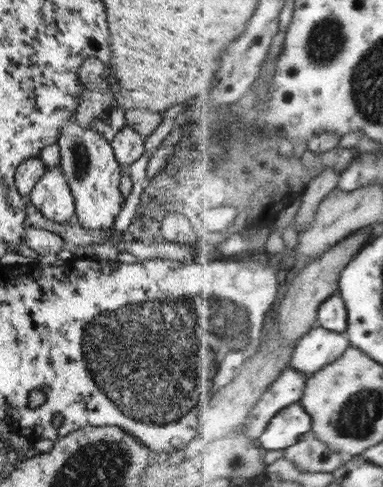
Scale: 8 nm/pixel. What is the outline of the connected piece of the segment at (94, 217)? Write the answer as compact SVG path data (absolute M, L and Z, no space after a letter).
M70 118L59 129L56 146L58 147L59 163L63 176L67 181L71 196L73 197L74 220L89 230L111 230L111 224L121 209L123 198L119 194L119 178L121 170L119 163L115 161L112 147L109 142L93 129L92 124L87 127L81 127L75 124L74 118Z

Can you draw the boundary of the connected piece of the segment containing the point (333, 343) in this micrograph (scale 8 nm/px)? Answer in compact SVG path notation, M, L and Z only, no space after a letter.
M316 325L297 342L290 368L310 377L335 362L351 346L346 333Z

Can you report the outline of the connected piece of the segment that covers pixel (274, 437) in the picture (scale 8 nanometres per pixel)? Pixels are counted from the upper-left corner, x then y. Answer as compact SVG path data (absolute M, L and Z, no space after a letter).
M299 403L281 409L264 429L259 445L266 450L281 450L299 442L305 433L313 430L313 418Z

